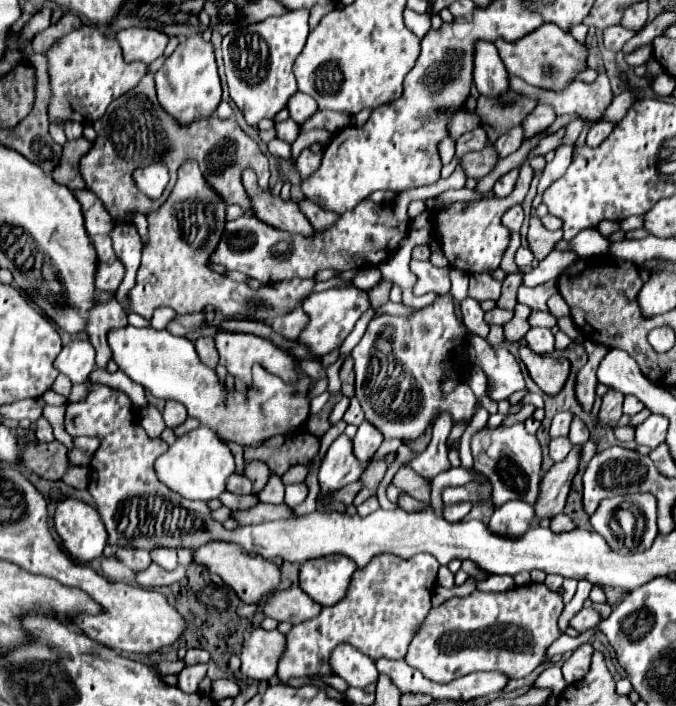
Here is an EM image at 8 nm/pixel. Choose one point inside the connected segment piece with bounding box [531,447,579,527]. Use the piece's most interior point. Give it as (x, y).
(554, 488)

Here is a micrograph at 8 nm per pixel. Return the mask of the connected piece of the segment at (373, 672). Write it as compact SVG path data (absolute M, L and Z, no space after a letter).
M341 643L331 651L329 667L333 675L347 683L347 687L367 687L379 677L375 663L347 643Z

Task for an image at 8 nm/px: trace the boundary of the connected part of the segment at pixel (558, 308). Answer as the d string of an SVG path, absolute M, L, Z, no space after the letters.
M555 293L555 295L549 297L549 311L551 311L557 319L559 319L559 317L570 316L570 308L565 305L565 301L563 301L563 297L561 297L559 293Z

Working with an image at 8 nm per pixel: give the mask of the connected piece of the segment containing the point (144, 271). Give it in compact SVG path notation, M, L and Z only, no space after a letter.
M187 159L179 167L177 183L163 207L147 215L149 237L143 242L136 284L122 304L126 313L137 313L149 321L153 311L161 305L175 309L177 315L201 313L207 305L213 305L221 315L243 313L267 321L271 315L281 315L301 305L303 297L311 293L315 281L279 281L253 291L245 283L235 283L209 267L211 255L225 229L225 209L225 201L207 183L199 165L193 159Z

